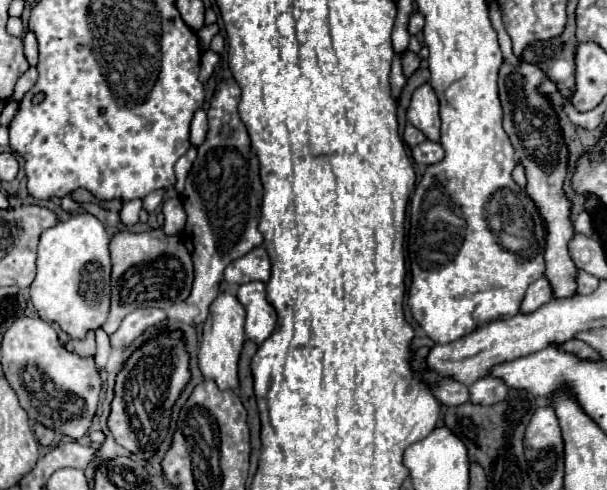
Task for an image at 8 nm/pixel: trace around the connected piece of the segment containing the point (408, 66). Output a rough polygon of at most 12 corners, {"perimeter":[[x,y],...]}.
{"perimeter":[[413,52],[403,56],[403,74],[409,78],[419,68],[419,56]]}

